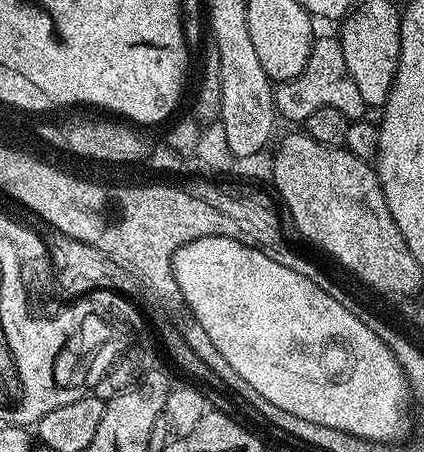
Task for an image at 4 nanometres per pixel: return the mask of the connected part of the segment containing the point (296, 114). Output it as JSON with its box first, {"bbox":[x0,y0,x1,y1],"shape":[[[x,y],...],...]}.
{"bbox":[274,36,368,123],"shape":[[[316,36],[311,44],[309,63],[305,63],[305,71],[288,81],[278,82],[274,86],[275,108],[278,116],[287,121],[306,123],[313,111],[321,111],[321,107],[333,107],[341,111],[349,119],[359,119],[368,112],[361,99],[361,91],[357,91],[357,83],[353,83],[353,75],[349,75],[349,67],[345,67],[345,54],[341,51],[338,36]]]}

